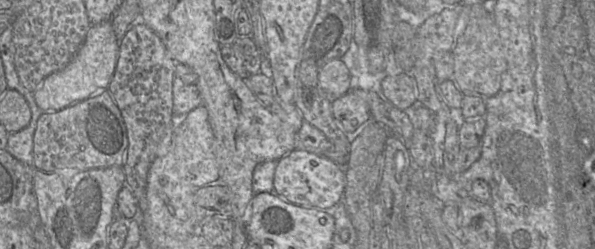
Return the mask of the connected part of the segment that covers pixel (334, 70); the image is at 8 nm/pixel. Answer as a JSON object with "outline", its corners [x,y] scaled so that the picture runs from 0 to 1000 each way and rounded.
{"outline":[[[558,237],[536,281],[534,329],[555,406],[565,402],[590,361],[590,301],[575,237]]]}

